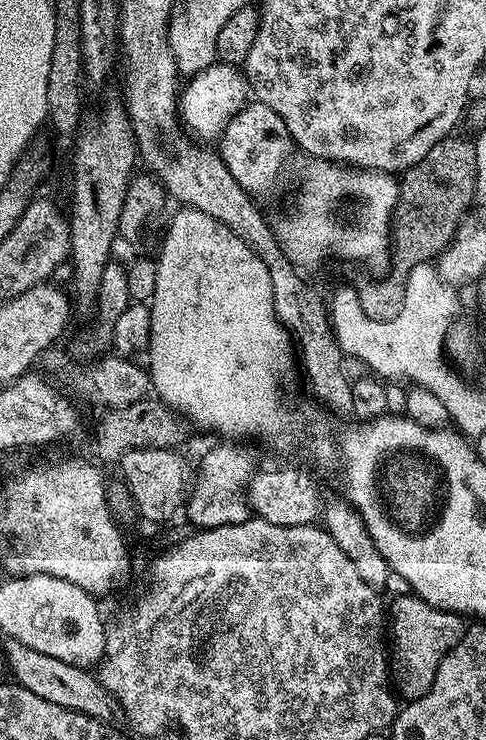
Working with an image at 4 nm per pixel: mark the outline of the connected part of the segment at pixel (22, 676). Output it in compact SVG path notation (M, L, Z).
M5 639L3 643L4 656L8 659L9 670L12 671L11 679L30 690L30 694L38 694L38 698L46 698L46 702L54 702L54 706L81 712L95 720L112 722L118 716L115 698L104 689L93 673L91 676L88 668L80 668L77 664L67 664L58 658L38 654L38 650L30 650L30 646L22 646L22 642L17 640Z

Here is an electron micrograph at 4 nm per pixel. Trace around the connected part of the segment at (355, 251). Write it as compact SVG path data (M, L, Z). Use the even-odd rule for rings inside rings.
M312 158L307 162L293 213L274 224L284 257L300 270L320 268L337 256L352 264L365 264L372 274L388 272L389 236L392 215L400 197L399 179L390 172L353 168L351 164L337 164L335 160ZM348 200L352 200L349 216L344 213Z

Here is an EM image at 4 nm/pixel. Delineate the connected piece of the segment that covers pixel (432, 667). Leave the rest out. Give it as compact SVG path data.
M415 594L397 595L390 604L390 680L399 699L411 702L422 698L438 674L442 658L464 636L465 617L430 606Z

